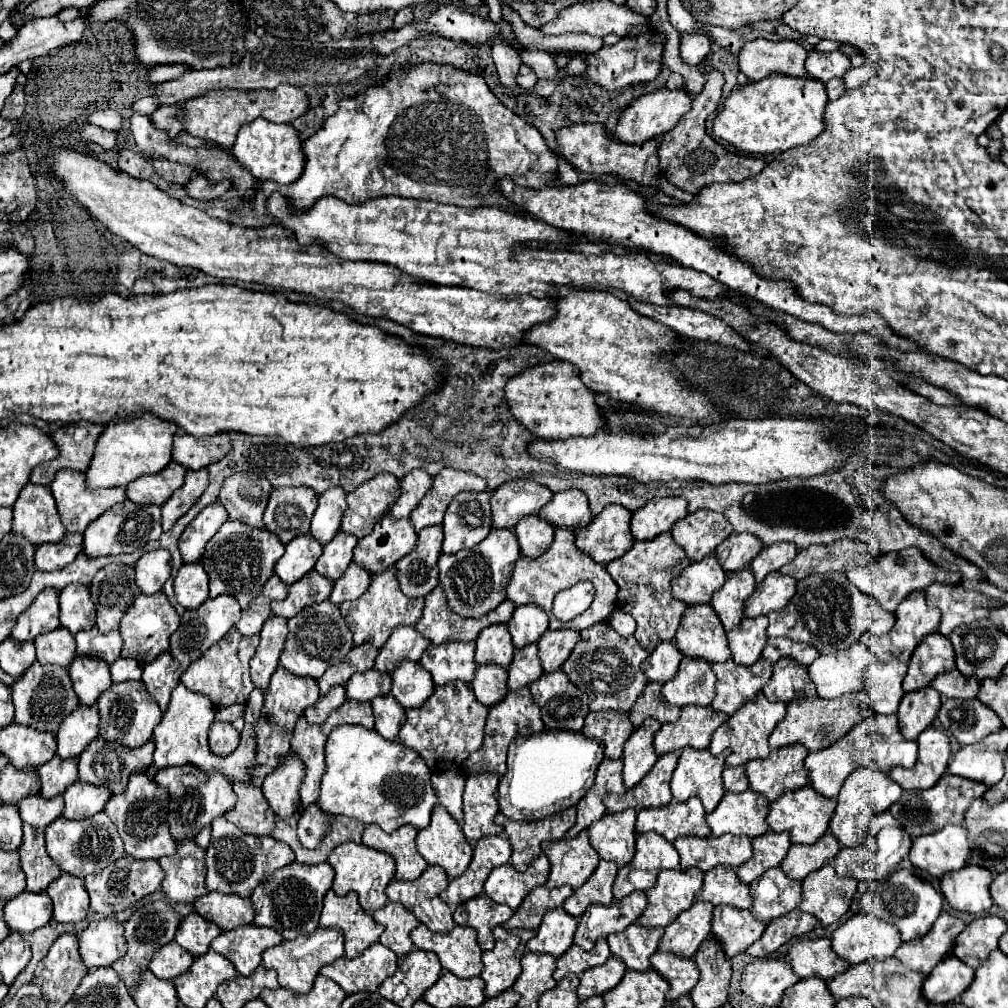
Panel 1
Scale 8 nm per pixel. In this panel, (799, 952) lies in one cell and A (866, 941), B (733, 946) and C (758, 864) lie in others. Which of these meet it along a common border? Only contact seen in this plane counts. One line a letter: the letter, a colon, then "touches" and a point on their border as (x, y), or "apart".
A: touches (836, 953)
B: apart
C: apart

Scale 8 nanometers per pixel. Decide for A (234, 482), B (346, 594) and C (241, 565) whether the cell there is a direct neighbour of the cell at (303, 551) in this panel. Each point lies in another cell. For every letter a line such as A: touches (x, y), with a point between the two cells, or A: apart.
A: apart
B: apart
C: touches (279, 558)

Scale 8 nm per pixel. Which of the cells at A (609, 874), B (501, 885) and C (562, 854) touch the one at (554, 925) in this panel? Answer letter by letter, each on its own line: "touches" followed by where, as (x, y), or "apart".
A: touches (568, 913)
B: apart
C: apart

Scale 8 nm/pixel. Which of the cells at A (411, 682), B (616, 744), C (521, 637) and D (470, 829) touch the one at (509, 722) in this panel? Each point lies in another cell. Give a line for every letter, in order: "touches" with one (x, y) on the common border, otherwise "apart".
A: apart
B: apart
C: apart
D: touches (484, 772)

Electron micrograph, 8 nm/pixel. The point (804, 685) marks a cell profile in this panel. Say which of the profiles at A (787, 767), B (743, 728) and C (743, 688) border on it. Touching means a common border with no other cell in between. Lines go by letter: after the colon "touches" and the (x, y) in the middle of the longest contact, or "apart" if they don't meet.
A: apart
B: touches (772, 700)
C: touches (769, 678)

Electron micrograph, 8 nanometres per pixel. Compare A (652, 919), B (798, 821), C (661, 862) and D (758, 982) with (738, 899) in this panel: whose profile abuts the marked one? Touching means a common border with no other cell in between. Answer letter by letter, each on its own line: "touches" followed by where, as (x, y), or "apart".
A: touches (701, 886)
B: apart
C: apart
D: apart

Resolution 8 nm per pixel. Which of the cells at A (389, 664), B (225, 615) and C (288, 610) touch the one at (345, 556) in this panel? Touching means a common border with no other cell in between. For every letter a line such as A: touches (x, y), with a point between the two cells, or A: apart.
A: apart
B: apart
C: touches (323, 574)

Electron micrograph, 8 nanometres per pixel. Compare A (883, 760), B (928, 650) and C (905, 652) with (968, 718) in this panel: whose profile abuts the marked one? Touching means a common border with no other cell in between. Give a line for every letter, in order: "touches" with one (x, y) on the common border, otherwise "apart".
A: apart
B: apart
C: apart

